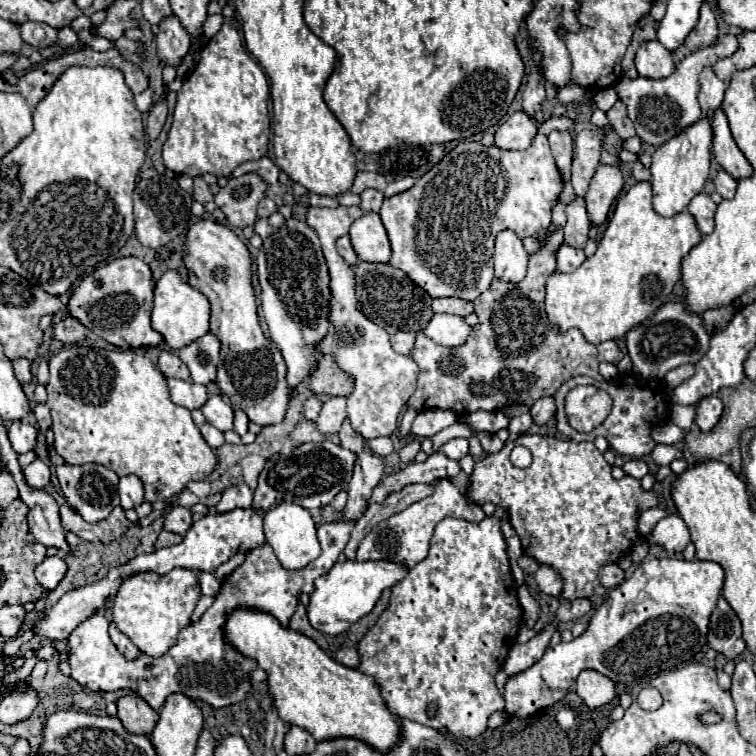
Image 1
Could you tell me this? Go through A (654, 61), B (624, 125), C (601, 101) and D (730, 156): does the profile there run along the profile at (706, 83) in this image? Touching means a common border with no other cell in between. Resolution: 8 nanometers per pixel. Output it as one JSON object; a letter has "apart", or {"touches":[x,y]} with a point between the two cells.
{"A":"apart","B":"apart","C":"apart","D":{"touches":[712,108]}}

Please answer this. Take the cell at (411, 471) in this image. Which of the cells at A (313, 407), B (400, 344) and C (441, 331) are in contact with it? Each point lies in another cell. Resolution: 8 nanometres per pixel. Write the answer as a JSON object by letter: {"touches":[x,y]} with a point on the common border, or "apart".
{"A":"apart","B":"apart","C":"apart"}

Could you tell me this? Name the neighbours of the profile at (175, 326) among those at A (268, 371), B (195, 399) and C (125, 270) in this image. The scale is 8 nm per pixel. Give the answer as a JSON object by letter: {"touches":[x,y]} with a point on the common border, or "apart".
{"A":{"touches":[205,297]},"B":"apart","C":{"touches":[150,315]}}

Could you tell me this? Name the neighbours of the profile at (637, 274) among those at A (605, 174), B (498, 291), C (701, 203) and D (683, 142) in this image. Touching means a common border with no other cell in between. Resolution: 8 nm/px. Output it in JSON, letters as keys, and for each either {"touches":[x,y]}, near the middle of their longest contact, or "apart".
{"A":{"touches":[611,209]},"B":{"touches":[550,323]},"C":{"touches":[695,223]},"D":{"touches":[653,208]}}

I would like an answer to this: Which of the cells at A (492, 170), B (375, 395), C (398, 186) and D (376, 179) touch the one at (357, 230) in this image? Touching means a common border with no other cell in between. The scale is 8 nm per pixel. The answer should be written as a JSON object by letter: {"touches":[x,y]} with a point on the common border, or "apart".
{"A":{"touches":[387,236]},"B":{"touches":[353,222]},"C":"apart","D":"apart"}

